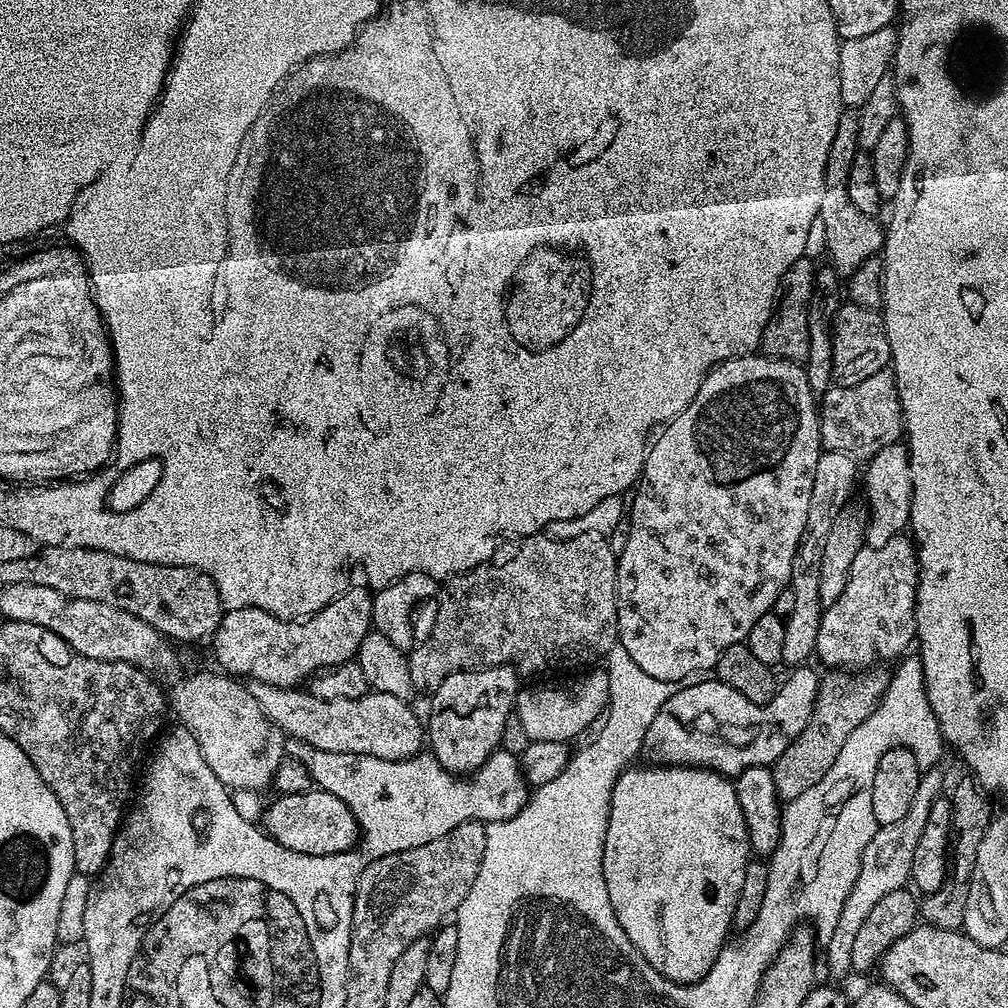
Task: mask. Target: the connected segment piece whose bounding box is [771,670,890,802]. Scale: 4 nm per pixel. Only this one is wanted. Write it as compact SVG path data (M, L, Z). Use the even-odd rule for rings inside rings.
M832 670L827 673L829 676L825 680L823 677L819 681L814 710L810 712L810 722L806 722L806 730L802 730L802 734L798 734L798 738L794 738L794 742L790 742L790 746L786 746L786 750L782 750L780 757L771 765L774 786L781 801L787 802L798 798L798 794L802 794L802 790L809 788L814 778L824 776L826 770L834 766L842 750L842 742L846 742L850 730L854 730L854 726L870 718L870 714L879 706L888 688L889 673L880 671L884 670Z

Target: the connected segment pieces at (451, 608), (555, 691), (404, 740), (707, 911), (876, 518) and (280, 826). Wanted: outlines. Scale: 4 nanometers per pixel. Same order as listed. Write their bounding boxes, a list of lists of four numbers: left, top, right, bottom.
[[407,532,618,693],[514,670,608,742],[248,680,426,760],[602,766,750,982],[862,442,912,548],[262,790,359,856]]

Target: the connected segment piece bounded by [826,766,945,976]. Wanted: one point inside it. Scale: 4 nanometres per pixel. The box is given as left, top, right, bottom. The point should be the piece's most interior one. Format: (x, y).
(886, 865)

